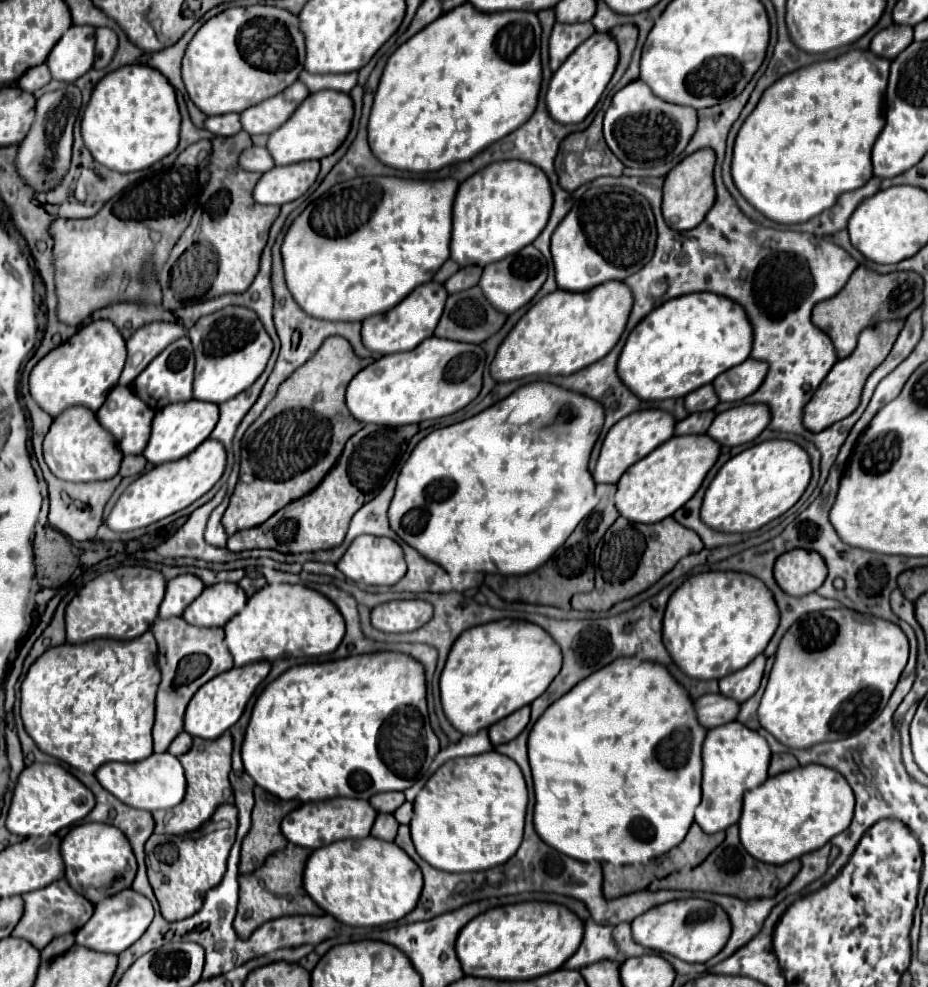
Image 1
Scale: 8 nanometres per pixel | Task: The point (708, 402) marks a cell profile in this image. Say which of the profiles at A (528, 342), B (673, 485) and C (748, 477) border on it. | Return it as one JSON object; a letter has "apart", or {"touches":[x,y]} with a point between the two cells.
{"A":"apart","B":"apart","C":"apart"}

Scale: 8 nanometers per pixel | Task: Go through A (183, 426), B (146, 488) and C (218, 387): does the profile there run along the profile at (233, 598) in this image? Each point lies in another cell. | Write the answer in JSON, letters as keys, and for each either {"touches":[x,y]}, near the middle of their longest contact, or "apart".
{"A":"apart","B":"apart","C":"apart"}

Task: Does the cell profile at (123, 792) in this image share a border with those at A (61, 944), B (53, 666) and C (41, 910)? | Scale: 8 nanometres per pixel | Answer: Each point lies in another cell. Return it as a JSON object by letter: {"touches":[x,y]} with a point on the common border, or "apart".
{"A":"apart","B":{"touches":[123,761]},"C":"apart"}

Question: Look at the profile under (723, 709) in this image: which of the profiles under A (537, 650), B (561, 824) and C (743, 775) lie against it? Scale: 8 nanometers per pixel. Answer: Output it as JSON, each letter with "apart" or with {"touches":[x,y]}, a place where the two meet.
{"A":"apart","B":{"touches":[697,716]},"C":{"touches":[722,724]}}

